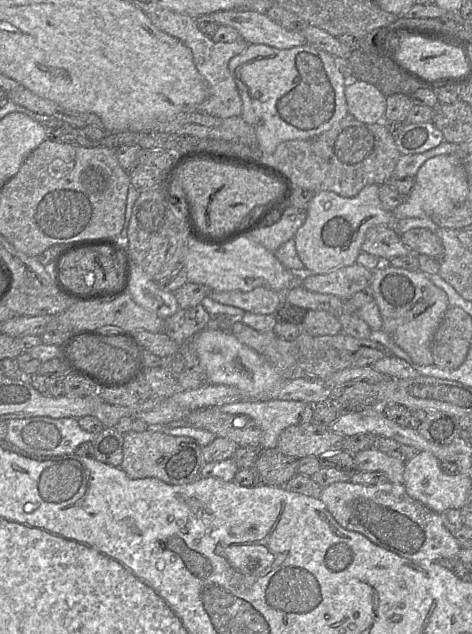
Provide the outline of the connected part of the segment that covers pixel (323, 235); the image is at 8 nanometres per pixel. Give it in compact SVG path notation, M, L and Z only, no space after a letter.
M366 185L356 196L345 198L332 191L320 191L308 202L306 219L293 236L297 255L303 263L306 274L325 274L356 263L367 231L377 225L388 225L394 229L396 219L386 211L379 199L379 185Z

